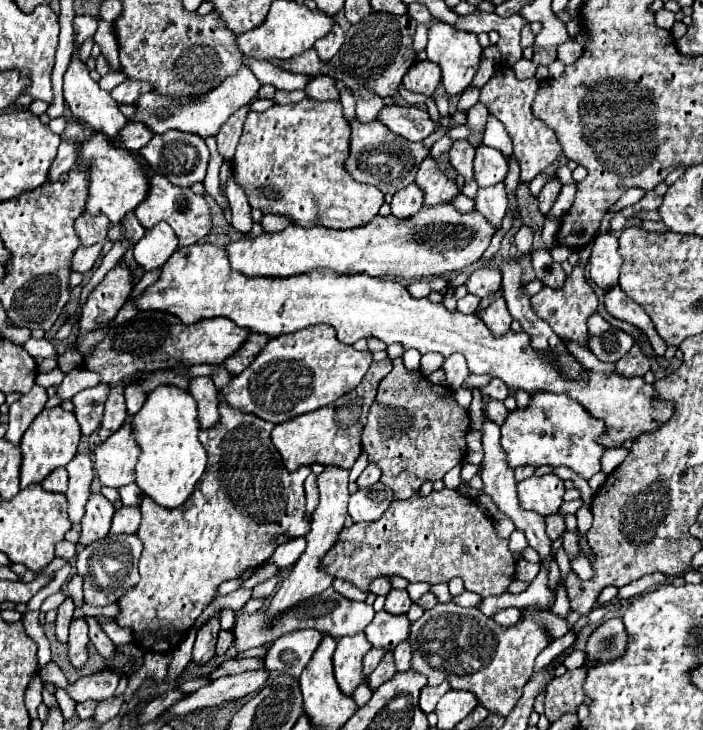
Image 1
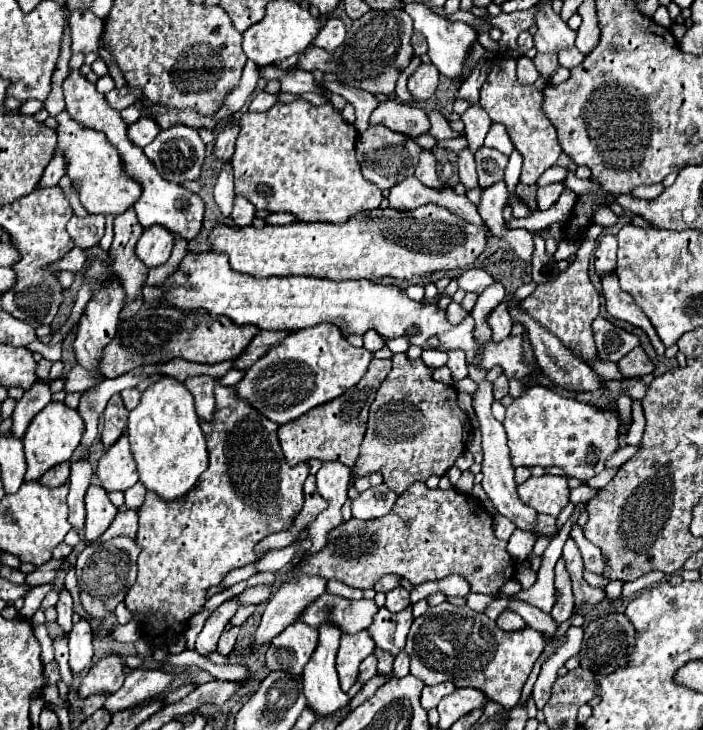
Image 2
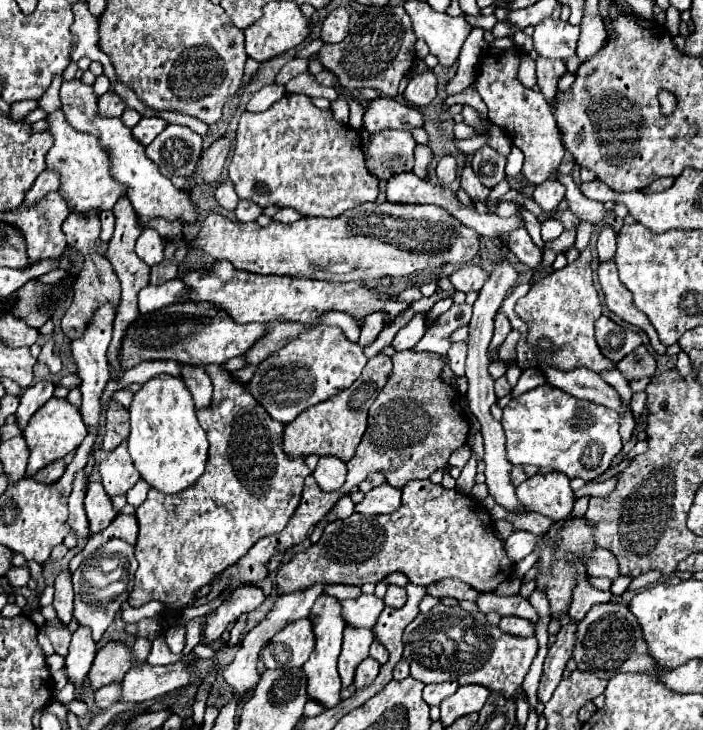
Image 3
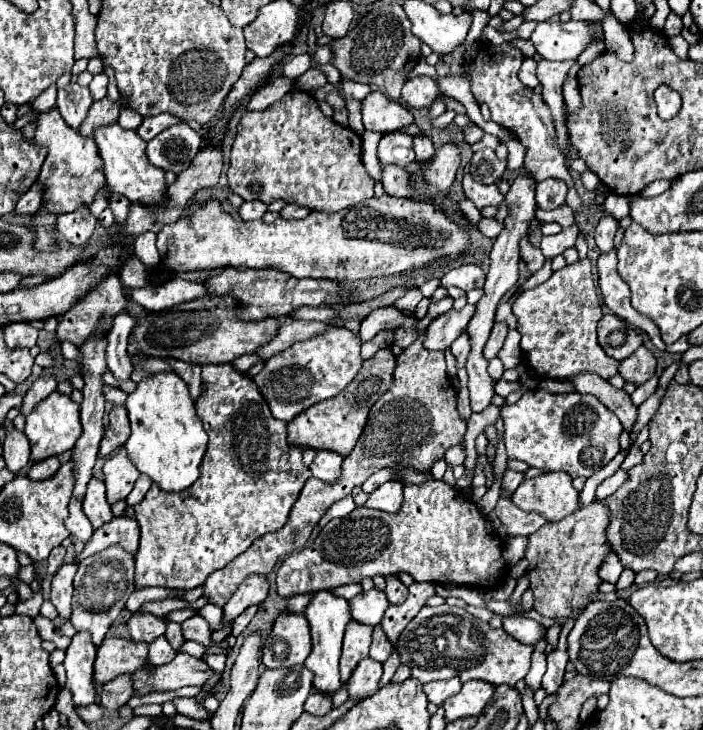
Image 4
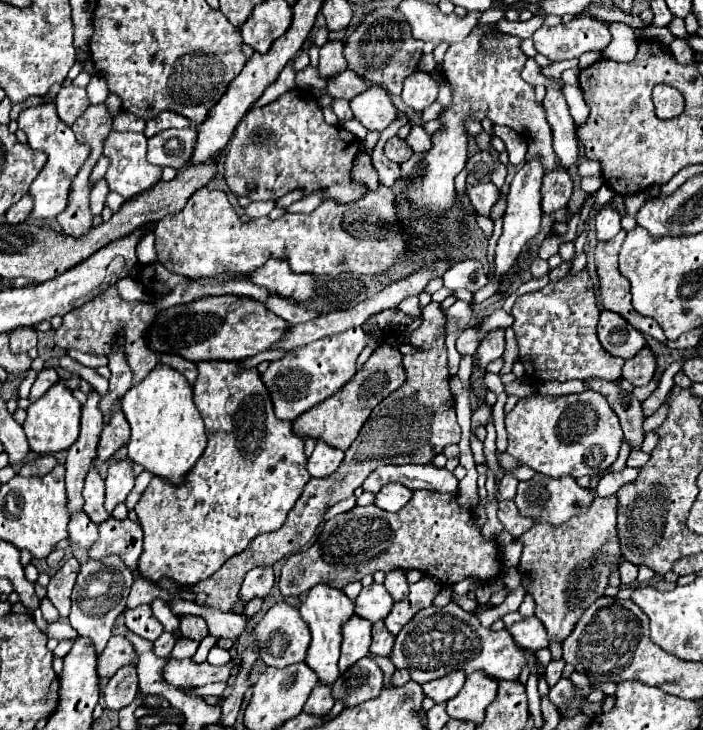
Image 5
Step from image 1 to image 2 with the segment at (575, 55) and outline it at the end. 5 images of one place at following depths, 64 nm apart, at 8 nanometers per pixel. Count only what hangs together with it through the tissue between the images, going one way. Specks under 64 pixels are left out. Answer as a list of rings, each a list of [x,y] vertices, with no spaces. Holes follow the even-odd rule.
[[[576,47],[564,49],[558,53],[558,62],[561,66],[571,70],[579,66],[584,59],[584,55],[578,51]]]

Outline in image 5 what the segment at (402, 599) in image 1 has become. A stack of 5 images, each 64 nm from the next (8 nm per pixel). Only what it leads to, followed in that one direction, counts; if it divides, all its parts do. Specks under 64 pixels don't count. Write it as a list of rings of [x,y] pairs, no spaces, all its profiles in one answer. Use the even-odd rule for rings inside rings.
[[[392,570],[390,574],[386,574],[384,586],[390,592],[394,602],[400,602],[408,594],[408,582],[406,582],[406,576],[404,576],[402,570]]]

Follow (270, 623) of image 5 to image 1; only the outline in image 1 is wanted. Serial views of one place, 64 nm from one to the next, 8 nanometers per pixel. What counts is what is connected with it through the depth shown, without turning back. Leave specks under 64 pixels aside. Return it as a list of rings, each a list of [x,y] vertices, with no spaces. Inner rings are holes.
[[[296,630],[278,638],[264,658],[266,668],[270,672],[300,676],[316,652],[320,640],[322,634],[318,630]]]

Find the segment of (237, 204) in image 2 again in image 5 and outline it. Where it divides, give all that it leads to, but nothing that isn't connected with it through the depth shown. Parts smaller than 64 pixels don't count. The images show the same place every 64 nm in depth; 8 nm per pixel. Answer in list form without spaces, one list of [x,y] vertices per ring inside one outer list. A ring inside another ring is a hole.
[[[250,202],[244,208],[244,214],[250,218],[262,218],[262,216],[268,216],[272,208],[274,208],[274,202]]]

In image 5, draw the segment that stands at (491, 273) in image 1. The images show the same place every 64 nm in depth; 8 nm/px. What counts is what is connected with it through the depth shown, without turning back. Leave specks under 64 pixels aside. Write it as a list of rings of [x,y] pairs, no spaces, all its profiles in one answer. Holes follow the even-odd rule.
[[[462,260],[462,262],[456,262],[444,276],[444,286],[448,290],[460,290],[460,288],[466,288],[470,292],[476,292],[480,290],[482,286],[488,284],[488,276],[484,274],[484,268],[478,260]]]

